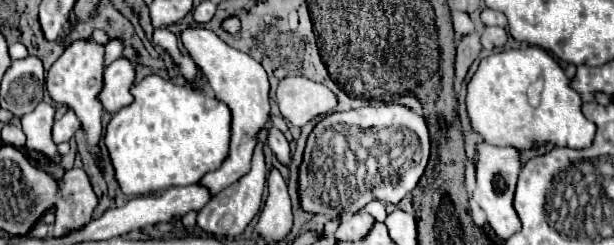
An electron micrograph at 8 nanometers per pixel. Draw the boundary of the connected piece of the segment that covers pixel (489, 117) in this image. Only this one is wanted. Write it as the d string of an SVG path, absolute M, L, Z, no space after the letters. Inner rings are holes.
M511 48L491 54L479 62L477 72L467 82L467 116L479 140L491 146L513 146L519 152L539 150L545 144L565 148L589 148L597 126L589 122L583 112L583 98L571 88L571 80L555 58L539 48ZM543 78L539 104L533 106L529 98L531 84Z

